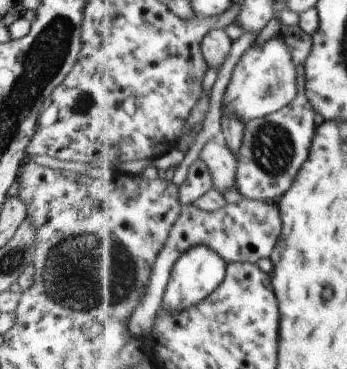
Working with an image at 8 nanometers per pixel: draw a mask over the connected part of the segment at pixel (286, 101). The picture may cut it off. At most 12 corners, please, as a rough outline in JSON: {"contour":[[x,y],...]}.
{"contour":[[280,35],[246,52],[222,115],[247,123],[290,106],[300,71]]}

